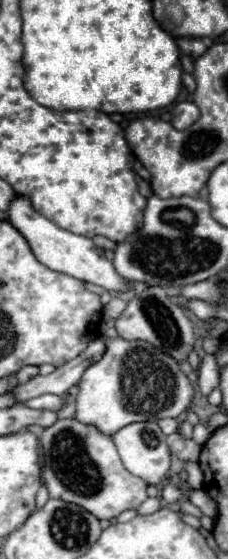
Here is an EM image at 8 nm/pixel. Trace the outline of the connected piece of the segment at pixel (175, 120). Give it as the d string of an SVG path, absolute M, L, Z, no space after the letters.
M179 102L171 112L171 124L177 130L187 130L199 118L199 108L193 102Z

